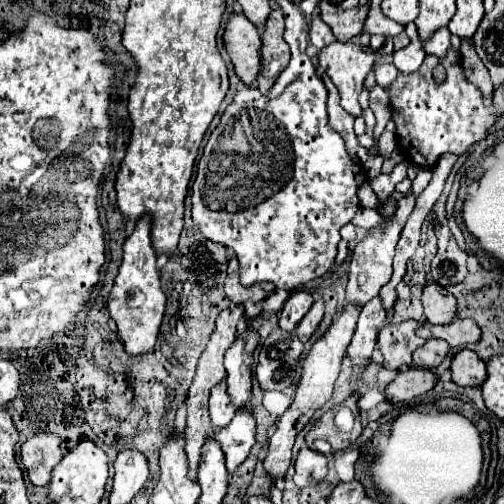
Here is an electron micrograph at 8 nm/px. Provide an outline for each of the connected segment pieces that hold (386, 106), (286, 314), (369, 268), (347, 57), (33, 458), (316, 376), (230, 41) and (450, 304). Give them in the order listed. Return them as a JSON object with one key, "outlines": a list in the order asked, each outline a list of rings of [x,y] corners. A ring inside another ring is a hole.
{"outlines":[[[[376,86],[376,88],[370,92],[370,108],[372,108],[372,112],[376,114],[374,136],[378,138],[378,136],[384,132],[386,122],[388,122],[390,116],[392,116],[392,112],[390,112],[390,98],[388,98],[388,94],[386,94],[380,86]]],[[[298,290],[298,292],[290,294],[290,298],[284,302],[284,308],[282,308],[282,314],[280,314],[280,322],[278,322],[280,330],[294,332],[312,304],[314,304],[312,294],[304,292],[304,290]]],[[[420,168],[416,178],[412,181],[412,194],[404,196],[402,200],[398,200],[398,210],[394,214],[394,220],[390,222],[390,226],[386,226],[386,230],[378,230],[378,234],[366,234],[362,238],[362,242],[358,242],[354,246],[352,252],[352,262],[350,262],[350,272],[348,272],[348,286],[346,286],[346,302],[344,306],[366,306],[372,298],[378,296],[380,288],[390,282],[392,276],[392,258],[394,258],[394,246],[400,238],[400,230],[406,224],[406,218],[410,216],[410,212],[414,210],[416,198],[424,192],[426,184],[432,178],[432,170],[428,168]]],[[[386,38],[386,44],[384,44],[378,52],[374,52],[374,50],[364,50],[364,48],[360,48],[360,44],[356,44],[356,42],[346,42],[346,44],[334,42],[334,44],[330,44],[330,46],[326,46],[324,50],[318,52],[318,66],[320,66],[320,70],[326,72],[326,74],[330,76],[330,80],[336,84],[336,88],[338,88],[338,92],[340,92],[340,104],[342,104],[342,108],[344,108],[348,114],[352,114],[352,116],[360,116],[360,114],[362,114],[362,106],[360,106],[360,102],[358,102],[358,96],[360,96],[360,92],[362,92],[362,88],[364,88],[364,78],[368,76],[368,72],[372,70],[372,66],[374,66],[380,58],[390,56],[390,54],[394,54],[392,38]]],[[[40,432],[20,446],[22,464],[34,486],[48,486],[52,470],[62,460],[60,438],[52,432]]],[[[342,308],[338,312],[340,316],[332,322],[332,326],[328,328],[328,332],[312,346],[310,354],[306,356],[304,360],[304,366],[302,366],[302,380],[298,384],[298,390],[296,390],[296,396],[290,404],[290,408],[284,412],[284,416],[280,418],[278,422],[278,428],[276,432],[270,436],[268,440],[268,454],[264,458],[264,470],[268,474],[268,478],[272,482],[276,482],[278,478],[284,478],[286,472],[288,472],[288,466],[290,466],[290,450],[294,446],[294,438],[296,434],[310,422],[310,418],[314,416],[314,412],[318,408],[322,408],[330,398],[332,398],[332,390],[334,390],[334,382],[340,374],[340,364],[342,364],[342,358],[346,354],[346,348],[350,344],[350,338],[354,336],[354,330],[356,330],[356,318],[360,314],[360,310],[354,310],[354,308]]],[[[232,14],[224,30],[224,46],[236,68],[238,78],[252,86],[262,70],[260,34],[244,14]]],[[[438,282],[424,286],[422,306],[430,324],[446,324],[456,318],[456,298]]]]}

